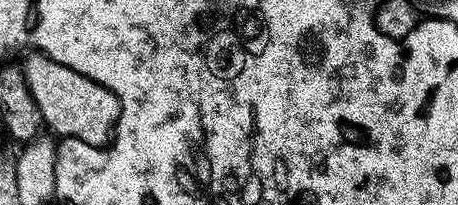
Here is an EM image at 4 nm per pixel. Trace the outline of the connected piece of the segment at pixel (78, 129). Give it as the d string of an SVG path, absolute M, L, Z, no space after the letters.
M32 55L28 62L23 62L24 77L28 80L30 95L40 112L41 122L53 129L51 132L57 138L76 137L91 145L107 146L114 136L116 122L120 120L120 100L105 85L99 85L94 79L82 75L65 65L59 65L56 61L43 55Z

